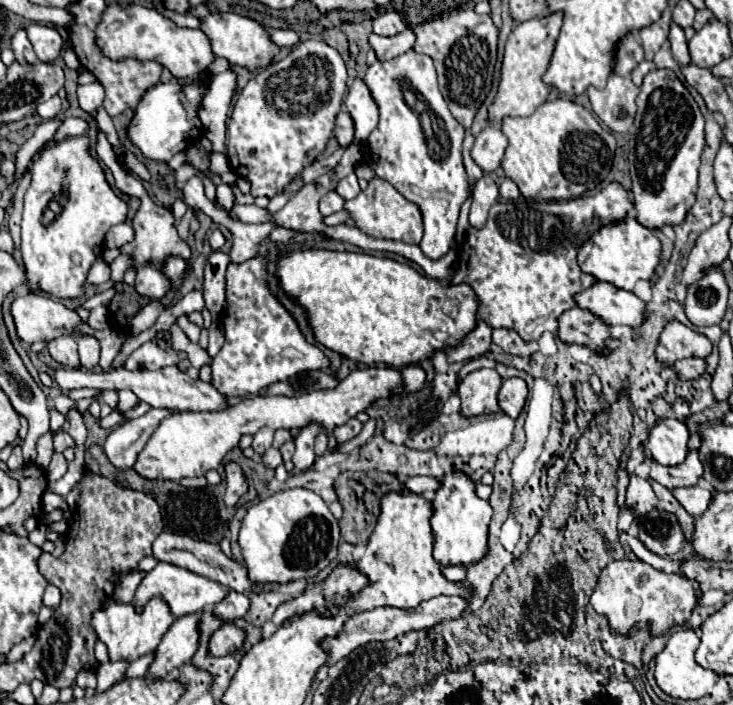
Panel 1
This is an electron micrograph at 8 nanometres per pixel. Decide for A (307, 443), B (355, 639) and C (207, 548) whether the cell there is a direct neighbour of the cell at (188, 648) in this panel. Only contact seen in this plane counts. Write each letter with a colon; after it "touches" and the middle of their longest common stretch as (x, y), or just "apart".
A: apart
B: apart
C: apart

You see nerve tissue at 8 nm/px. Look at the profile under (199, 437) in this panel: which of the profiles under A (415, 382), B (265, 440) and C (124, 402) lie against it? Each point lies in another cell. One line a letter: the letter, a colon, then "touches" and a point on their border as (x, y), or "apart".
A: touches (400, 381)
B: touches (264, 426)
C: apart

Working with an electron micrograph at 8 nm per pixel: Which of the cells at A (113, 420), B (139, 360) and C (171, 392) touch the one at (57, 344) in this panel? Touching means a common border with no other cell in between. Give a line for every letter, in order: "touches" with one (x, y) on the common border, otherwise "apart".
A: apart
B: apart
C: touches (70, 367)

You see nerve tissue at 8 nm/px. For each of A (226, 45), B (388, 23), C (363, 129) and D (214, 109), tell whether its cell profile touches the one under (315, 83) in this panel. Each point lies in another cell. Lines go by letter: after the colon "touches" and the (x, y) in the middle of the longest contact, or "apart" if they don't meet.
A: touches (265, 65)
B: apart
C: touches (344, 95)
D: touches (226, 124)

